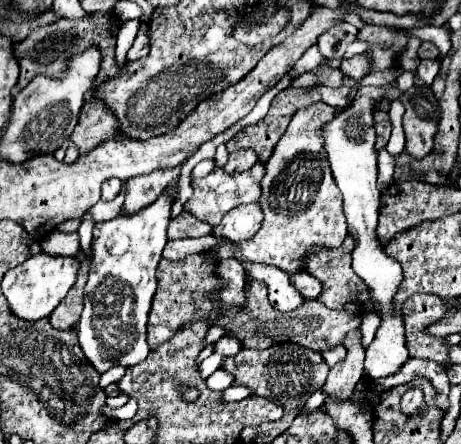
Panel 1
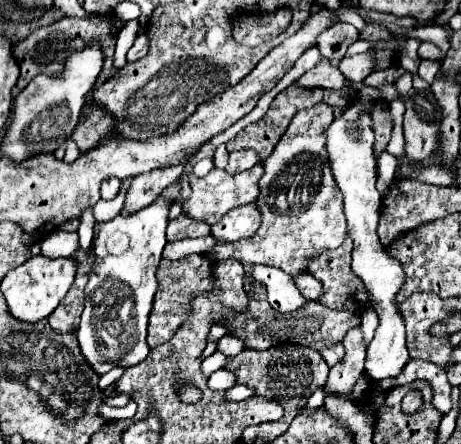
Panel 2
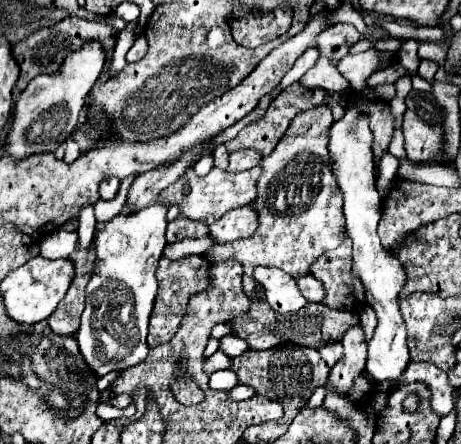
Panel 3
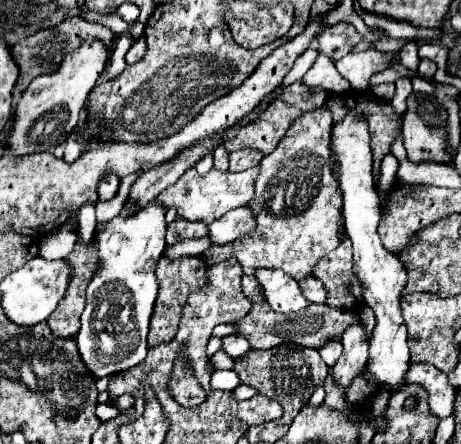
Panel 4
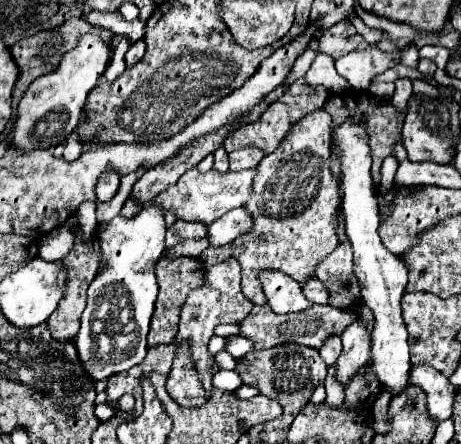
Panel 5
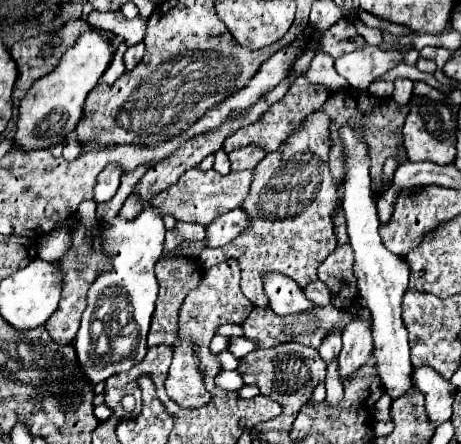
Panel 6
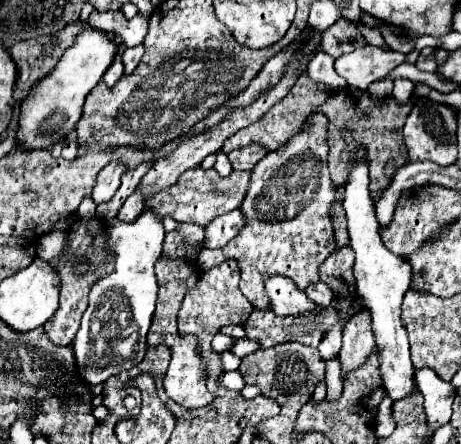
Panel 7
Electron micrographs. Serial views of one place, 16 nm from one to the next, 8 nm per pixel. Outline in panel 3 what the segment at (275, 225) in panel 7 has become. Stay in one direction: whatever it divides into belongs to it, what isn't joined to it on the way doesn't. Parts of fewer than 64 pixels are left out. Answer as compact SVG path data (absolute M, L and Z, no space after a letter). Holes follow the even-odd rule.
M326 104L296 116L276 150L260 162L262 174L260 180L256 180L258 196L252 202L260 216L256 232L230 246L212 246L204 254L214 264L228 256L236 258L244 268L242 290L250 300L258 300L258 282L252 276L256 266L282 268L292 278L300 278L310 274L310 266L324 256L324 252L338 248L346 236L342 192L332 174L328 156L328 130L332 122L332 112Z

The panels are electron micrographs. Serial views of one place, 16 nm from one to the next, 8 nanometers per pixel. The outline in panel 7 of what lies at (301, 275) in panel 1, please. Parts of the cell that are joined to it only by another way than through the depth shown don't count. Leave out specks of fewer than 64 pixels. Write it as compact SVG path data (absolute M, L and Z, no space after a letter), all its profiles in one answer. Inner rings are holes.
M324 282L310 284L310 286L306 288L306 296L308 296L312 302L316 302L318 306L330 306L332 300L334 300L332 288L328 288L328 284L324 284Z

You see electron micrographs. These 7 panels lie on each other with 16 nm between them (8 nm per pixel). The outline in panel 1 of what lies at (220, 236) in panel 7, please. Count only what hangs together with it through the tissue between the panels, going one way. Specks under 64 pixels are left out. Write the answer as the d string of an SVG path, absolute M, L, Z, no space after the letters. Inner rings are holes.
M242 204L240 208L232 208L220 224L212 226L214 236L226 236L226 240L240 242L250 240L262 224L262 210L258 204Z

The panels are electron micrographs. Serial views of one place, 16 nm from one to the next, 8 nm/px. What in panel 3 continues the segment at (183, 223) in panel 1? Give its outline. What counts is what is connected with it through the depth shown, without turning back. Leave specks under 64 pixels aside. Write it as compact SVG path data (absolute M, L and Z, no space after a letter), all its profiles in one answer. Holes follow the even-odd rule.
M178 216L174 222L168 224L168 232L166 232L166 242L172 244L176 240L184 240L184 238L202 238L208 236L208 226L196 220L186 220L182 216Z

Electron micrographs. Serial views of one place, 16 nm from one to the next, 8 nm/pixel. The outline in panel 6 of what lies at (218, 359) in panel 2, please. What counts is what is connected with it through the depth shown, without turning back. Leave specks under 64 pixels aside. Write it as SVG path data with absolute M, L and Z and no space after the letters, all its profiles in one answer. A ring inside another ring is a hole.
M228 351L218 353L218 359L221 363L222 369L224 370L236 370L239 365L240 359L234 357Z

